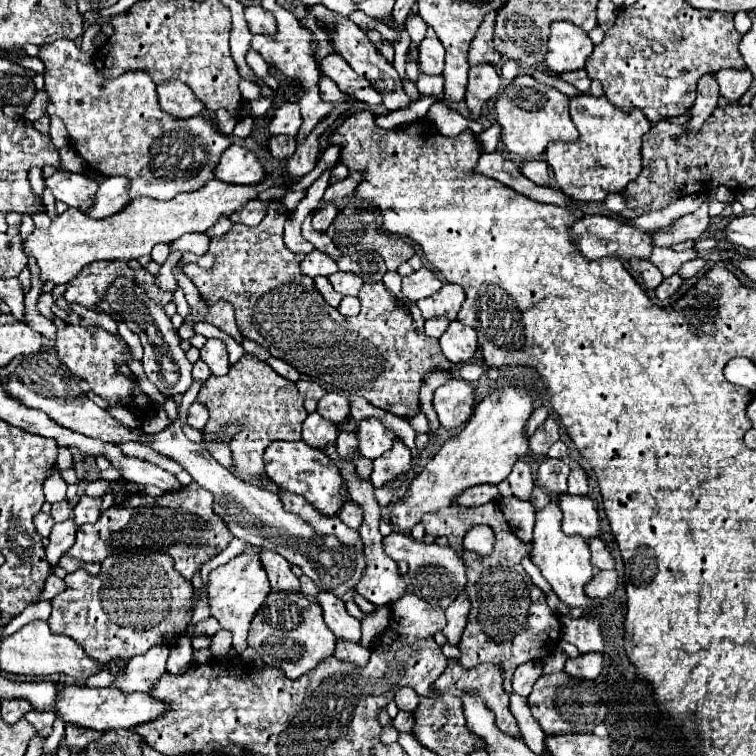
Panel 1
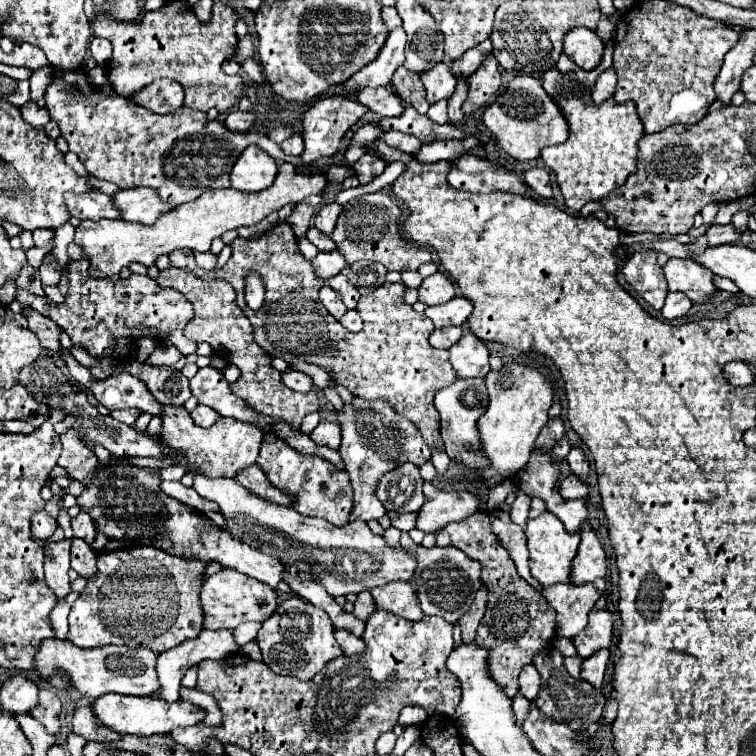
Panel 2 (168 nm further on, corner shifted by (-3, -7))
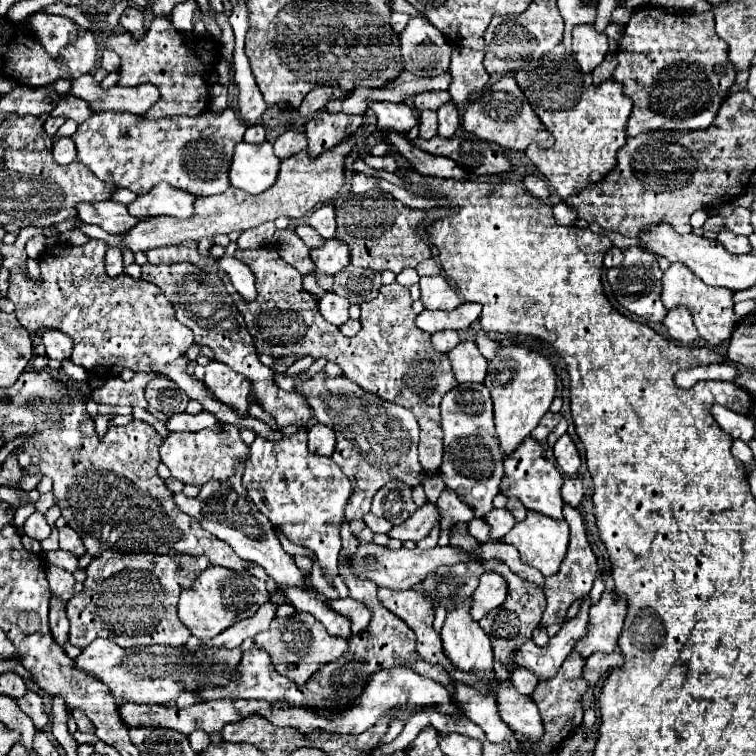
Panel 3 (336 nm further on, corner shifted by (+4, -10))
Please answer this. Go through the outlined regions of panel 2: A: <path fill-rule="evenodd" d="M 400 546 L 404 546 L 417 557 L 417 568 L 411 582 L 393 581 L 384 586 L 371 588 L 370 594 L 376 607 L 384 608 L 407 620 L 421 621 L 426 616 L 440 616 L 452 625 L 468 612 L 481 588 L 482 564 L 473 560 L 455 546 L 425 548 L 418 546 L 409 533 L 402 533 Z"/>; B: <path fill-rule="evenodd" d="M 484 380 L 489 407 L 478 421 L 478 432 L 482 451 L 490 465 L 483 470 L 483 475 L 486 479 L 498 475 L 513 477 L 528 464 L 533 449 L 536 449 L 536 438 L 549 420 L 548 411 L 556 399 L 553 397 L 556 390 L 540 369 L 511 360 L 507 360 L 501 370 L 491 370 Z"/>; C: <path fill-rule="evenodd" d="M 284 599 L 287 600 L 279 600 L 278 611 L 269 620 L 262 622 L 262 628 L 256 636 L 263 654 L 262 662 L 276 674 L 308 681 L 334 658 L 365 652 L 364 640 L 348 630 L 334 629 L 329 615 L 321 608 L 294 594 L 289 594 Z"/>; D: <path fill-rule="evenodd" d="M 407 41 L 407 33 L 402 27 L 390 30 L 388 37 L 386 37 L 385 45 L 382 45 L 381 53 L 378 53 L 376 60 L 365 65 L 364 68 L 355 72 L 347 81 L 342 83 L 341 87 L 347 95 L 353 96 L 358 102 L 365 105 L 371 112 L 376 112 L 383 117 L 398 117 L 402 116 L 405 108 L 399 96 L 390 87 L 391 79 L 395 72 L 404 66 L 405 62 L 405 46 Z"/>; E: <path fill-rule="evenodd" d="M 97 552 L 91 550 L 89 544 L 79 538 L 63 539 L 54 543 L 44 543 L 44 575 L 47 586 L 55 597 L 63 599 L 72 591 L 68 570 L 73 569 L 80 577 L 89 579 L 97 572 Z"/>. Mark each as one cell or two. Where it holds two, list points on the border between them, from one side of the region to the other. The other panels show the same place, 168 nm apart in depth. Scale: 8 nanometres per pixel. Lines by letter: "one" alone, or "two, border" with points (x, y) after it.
A: two, border (411, 582), (420, 608), (425, 614)
B: one
C: two, border (334, 629), (334, 639), (344, 654)
D: two, border (388, 86), (363, 87), (354, 95)
E: two, border (71, 539), (69, 548), (70, 567)

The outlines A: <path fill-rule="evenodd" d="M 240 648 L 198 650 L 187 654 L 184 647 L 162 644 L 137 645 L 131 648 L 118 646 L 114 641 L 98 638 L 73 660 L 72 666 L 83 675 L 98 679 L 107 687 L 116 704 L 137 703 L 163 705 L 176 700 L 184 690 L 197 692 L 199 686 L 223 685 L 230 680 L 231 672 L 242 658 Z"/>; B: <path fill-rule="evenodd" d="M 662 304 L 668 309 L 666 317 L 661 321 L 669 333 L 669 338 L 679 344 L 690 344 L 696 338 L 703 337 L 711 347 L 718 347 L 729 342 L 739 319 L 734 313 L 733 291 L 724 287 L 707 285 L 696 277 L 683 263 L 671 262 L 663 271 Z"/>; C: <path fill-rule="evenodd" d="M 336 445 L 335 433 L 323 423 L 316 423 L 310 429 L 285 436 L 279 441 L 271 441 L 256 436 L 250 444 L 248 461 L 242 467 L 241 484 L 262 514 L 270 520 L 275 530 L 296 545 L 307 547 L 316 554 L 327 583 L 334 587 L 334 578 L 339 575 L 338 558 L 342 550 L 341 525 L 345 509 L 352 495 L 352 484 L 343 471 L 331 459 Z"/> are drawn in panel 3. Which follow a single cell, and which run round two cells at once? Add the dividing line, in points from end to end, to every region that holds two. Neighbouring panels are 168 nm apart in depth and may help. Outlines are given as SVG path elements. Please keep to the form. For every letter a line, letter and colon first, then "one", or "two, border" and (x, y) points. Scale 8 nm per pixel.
A: one
B: two, border (668, 310), (675, 306), (683, 307), (689, 313), (699, 335)
C: two, border (307, 430), (307, 449), (313, 454), (330, 457)

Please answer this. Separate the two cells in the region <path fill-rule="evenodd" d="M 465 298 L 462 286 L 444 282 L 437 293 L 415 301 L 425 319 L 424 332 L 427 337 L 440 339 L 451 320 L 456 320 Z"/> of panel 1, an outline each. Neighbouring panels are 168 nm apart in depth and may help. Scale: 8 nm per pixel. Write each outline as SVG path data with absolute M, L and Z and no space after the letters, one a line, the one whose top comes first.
M444 282L437 293L415 301L425 320L444 316L448 320L456 320L465 298L462 286Z
M444 316L427 319L425 320L425 330L423 334L426 334L427 337L439 340L440 337L442 337L442 334L446 332L449 323L451 323L451 320L448 320L448 318Z

